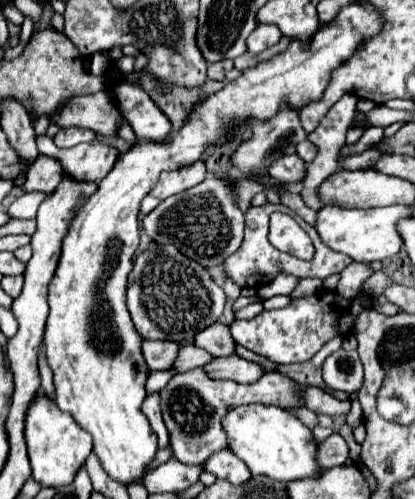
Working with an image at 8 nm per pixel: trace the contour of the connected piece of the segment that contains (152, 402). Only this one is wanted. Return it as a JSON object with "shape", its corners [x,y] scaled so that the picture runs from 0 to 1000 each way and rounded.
{"shape":[[[364,786],[349,794],[345,802],[345,830],[359,838],[359,850],[369,858],[369,866],[383,874],[383,898],[398,898],[407,890],[407,870],[402,870],[402,858],[393,850],[393,838],[388,838],[388,814],[383,814],[383,786]]]}

